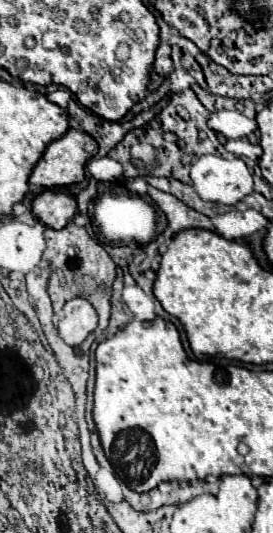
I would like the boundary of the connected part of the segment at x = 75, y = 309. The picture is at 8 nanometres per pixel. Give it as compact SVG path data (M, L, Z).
M77 297L63 305L57 319L57 331L67 345L71 347L81 345L95 327L97 327L97 313L91 307L91 303Z

